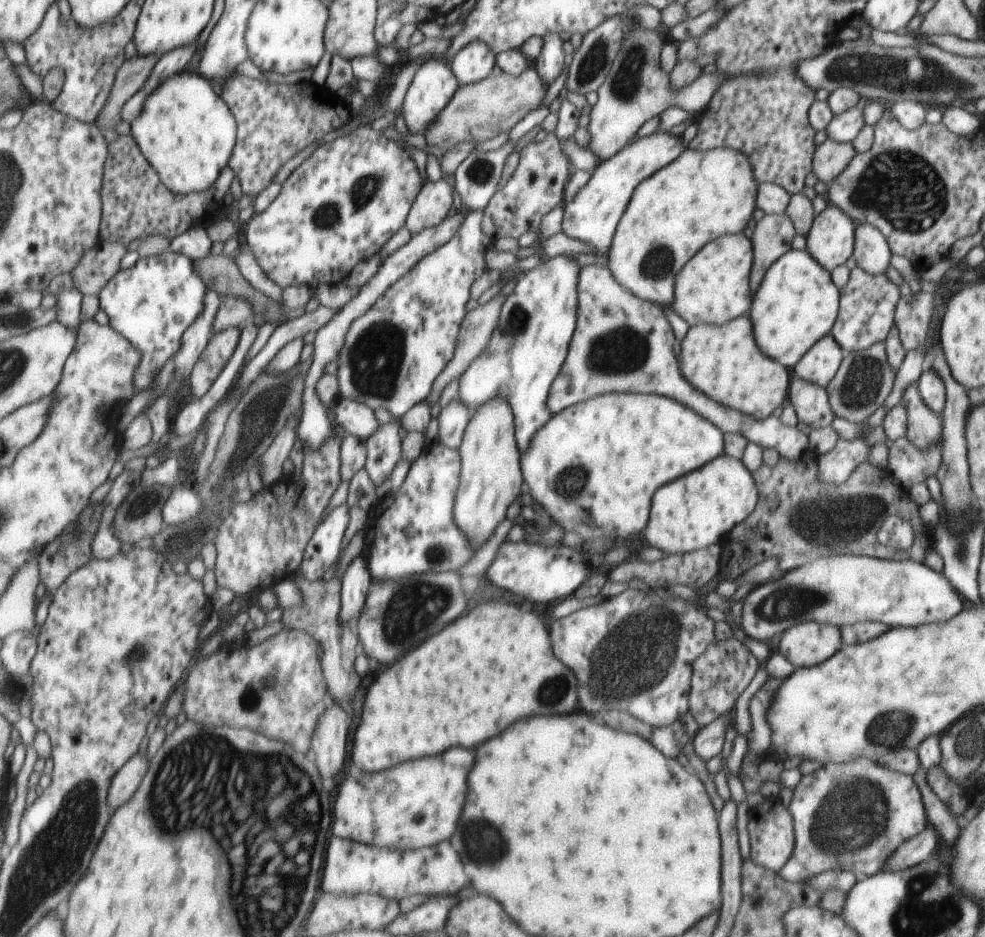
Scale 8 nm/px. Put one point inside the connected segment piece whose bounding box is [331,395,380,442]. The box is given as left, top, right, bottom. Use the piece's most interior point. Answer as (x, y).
(358, 419)

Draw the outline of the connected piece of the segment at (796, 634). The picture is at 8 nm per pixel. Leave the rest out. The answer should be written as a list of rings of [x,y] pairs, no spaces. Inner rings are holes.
[[[798,622],[781,634],[778,653],[795,668],[811,667],[840,650],[840,629],[835,625]]]

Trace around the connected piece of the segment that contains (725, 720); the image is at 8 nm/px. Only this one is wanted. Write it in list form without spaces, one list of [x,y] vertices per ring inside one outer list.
[[[732,712],[719,715],[713,722],[698,729],[692,738],[693,752],[700,760],[707,762],[712,756],[719,755],[724,743],[726,730],[732,725]]]

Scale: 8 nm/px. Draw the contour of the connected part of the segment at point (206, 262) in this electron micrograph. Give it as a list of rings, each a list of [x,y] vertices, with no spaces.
[[[233,254],[213,255],[194,260],[195,270],[208,289],[219,294],[234,297],[247,297],[254,306],[254,314],[263,312],[265,322],[279,322],[283,316],[281,304],[269,298],[263,291],[257,290],[241,272]]]

